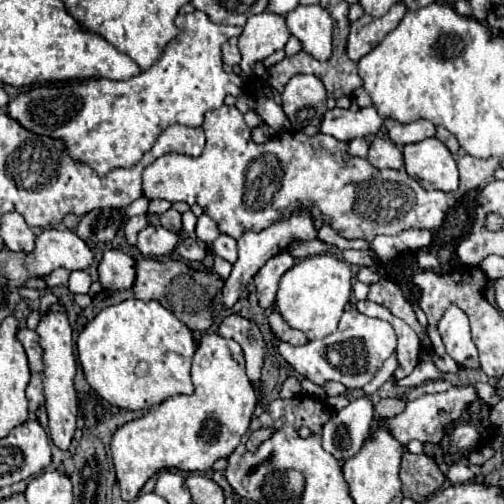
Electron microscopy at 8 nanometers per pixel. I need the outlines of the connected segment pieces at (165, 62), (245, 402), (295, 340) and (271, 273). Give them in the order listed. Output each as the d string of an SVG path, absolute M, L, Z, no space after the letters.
M195 10L191 14L177 14L175 26L179 34L167 42L159 60L145 72L129 78L129 80L109 80L109 78L89 78L79 82L63 82L51 86L35 86L27 92L17 94L5 108L5 112L17 120L25 130L49 136L65 142L67 154L79 162L89 164L99 176L105 176L113 168L131 168L135 166L147 150L155 144L159 134L173 126L183 124L189 128L197 128L203 124L203 114L207 110L215 110L223 106L227 94L239 96L245 90L243 80L237 74L227 74L223 70L221 60L221 44L229 40L229 36L239 36L239 26L215 24L207 18L207 14Z
M205 334L193 356L193 384L195 392L191 396L169 398L157 408L149 408L141 418L119 426L113 434L111 452L123 500L133 500L143 484L163 468L177 468L183 472L207 472L219 458L231 456L241 442L241 436L247 432L249 420L257 404L257 396L245 374L245 358L241 346L235 340L225 340L219 334Z
M277 310L271 312L269 316L269 326L273 330L273 334L281 340L281 342L287 342L287 344L293 344L293 346L303 346L307 342L305 334L301 330L295 330L291 326L287 326L287 322L281 318L281 314Z
M281 250L279 254L275 254L253 278L255 282L255 290L257 290L257 298L259 304L263 308L271 306L275 302L275 294L277 294L277 284L281 280L281 276L295 264L295 258L291 256L289 250Z

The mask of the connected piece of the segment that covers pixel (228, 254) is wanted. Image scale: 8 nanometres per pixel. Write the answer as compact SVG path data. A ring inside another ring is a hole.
M221 234L213 244L211 244L211 248L213 248L213 252L217 254L217 256L221 256L223 260L227 260L227 262L235 262L237 260L237 242L231 238L231 236L227 236L227 234Z

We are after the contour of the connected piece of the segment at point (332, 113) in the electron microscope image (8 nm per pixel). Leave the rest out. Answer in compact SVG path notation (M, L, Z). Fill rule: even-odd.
M373 106L359 108L357 112L333 108L327 110L321 122L321 134L333 136L335 140L341 142L375 136L381 128L383 128L383 118L377 114L377 110L373 110Z

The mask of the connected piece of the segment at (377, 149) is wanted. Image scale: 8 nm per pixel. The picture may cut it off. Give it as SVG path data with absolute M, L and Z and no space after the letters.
M377 134L369 146L369 156L367 156L369 164L377 170L385 170L385 168L393 168L393 170L401 170L403 168L403 154L397 146L393 146L393 142L385 140L381 134Z

